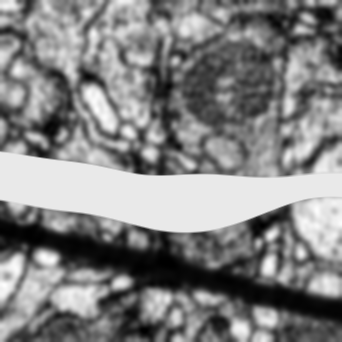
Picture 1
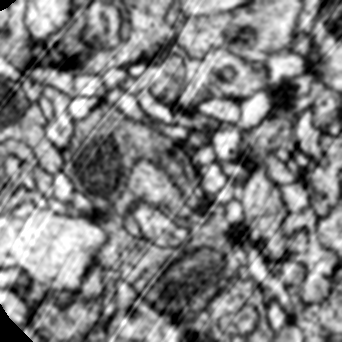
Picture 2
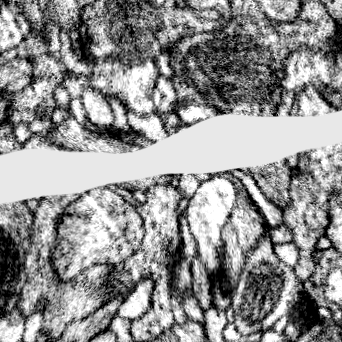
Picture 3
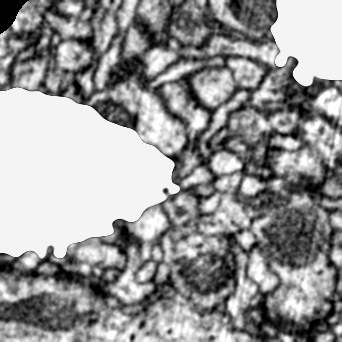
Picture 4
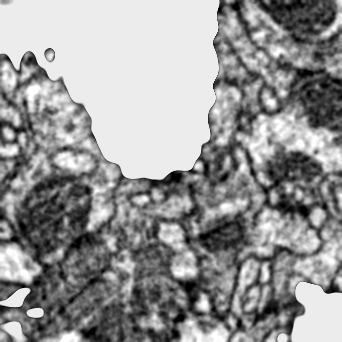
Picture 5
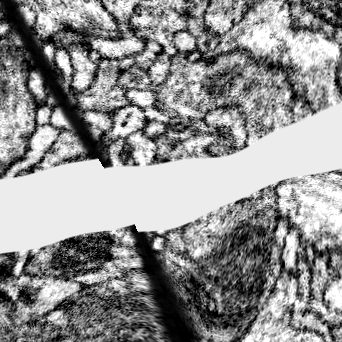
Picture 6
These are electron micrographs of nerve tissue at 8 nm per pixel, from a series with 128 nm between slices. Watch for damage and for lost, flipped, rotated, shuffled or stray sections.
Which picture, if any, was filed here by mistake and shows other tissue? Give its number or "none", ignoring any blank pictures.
4

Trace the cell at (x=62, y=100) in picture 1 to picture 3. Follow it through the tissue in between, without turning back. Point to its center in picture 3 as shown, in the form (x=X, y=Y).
(x=36, y=102)

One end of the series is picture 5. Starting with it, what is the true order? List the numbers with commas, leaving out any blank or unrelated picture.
5, 6, 2, 1, 3

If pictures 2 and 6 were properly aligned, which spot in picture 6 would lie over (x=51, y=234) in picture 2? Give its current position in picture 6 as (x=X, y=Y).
(x=324, y=214)

